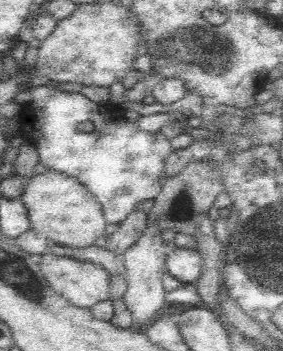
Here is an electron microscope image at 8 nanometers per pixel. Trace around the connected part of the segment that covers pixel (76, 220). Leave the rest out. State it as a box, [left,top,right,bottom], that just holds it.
[20,170,107,247]

